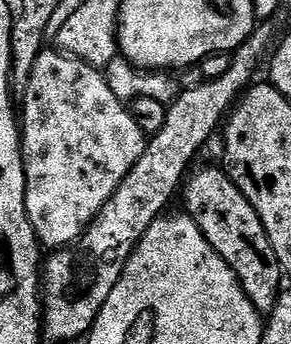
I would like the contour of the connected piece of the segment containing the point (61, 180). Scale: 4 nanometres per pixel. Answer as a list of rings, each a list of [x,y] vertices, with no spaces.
[[[45,50],[33,66],[27,92],[21,97],[21,147],[25,170],[25,210],[40,245],[47,250],[69,248],[83,237],[87,225],[113,198],[117,186],[137,166],[149,139],[137,126],[130,107],[109,90],[106,75],[62,50]]]

